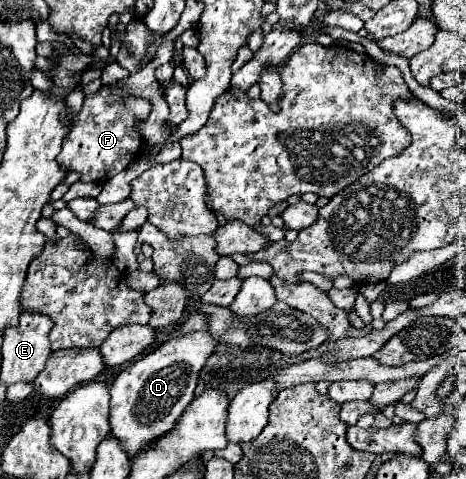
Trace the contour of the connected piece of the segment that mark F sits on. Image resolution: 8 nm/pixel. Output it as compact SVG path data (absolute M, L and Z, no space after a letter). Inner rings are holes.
M102 85L98 93L84 101L82 111L74 119L74 127L64 139L62 151L58 155L58 165L66 167L80 175L84 183L104 183L118 175L124 167L130 165L134 157L138 157L142 149L142 135L134 127L136 119L146 119L150 113L150 103L144 99L128 97L126 105L122 105L122 95L118 89Z

